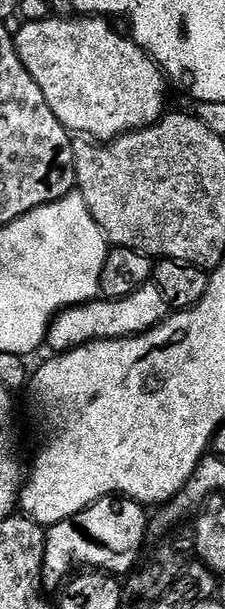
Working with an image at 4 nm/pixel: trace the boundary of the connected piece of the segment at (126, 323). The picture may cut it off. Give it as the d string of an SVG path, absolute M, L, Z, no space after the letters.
M151 282L144 284L134 294L126 294L126 298L106 300L97 298L89 300L86 304L75 304L59 312L48 327L47 347L53 353L69 352L83 344L95 340L118 340L130 338L158 326L169 315L168 303L162 298L162 290Z

